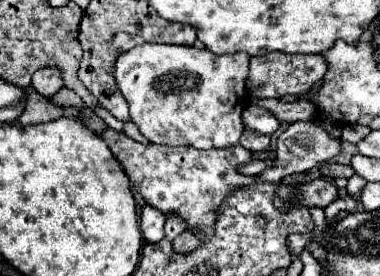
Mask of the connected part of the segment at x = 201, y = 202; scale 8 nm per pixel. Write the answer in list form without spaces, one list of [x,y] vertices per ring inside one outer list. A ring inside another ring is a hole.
[[[105,129],[101,135],[119,163],[125,167],[129,179],[141,191],[143,199],[157,207],[161,213],[177,213],[187,221],[187,229],[201,229],[205,235],[213,235],[213,225],[217,217],[217,207],[225,195],[233,193],[237,187],[255,183],[255,177],[245,177],[237,173],[241,163],[251,161],[251,151],[245,147],[225,147],[215,151],[199,151],[193,147],[165,147],[165,145],[143,145],[129,139],[125,133]]]

